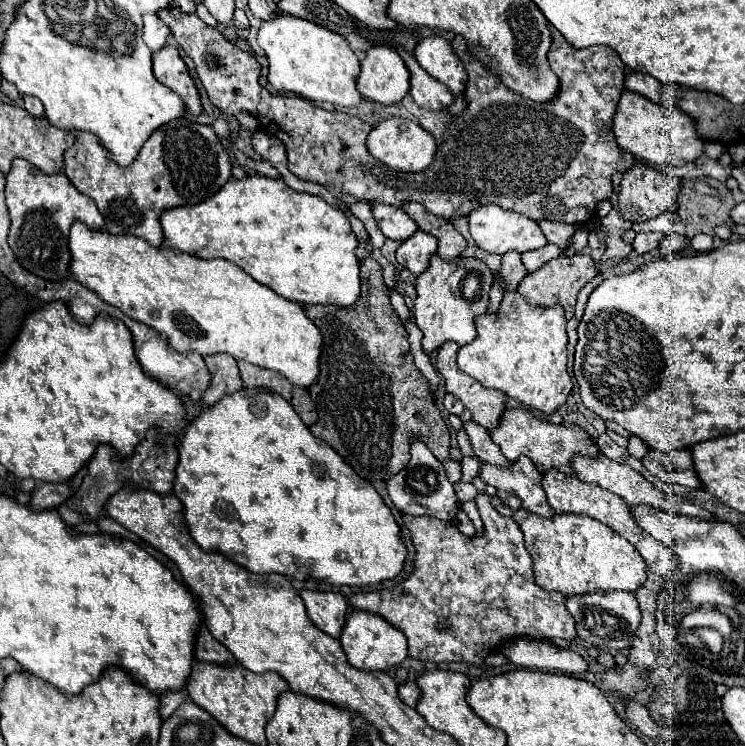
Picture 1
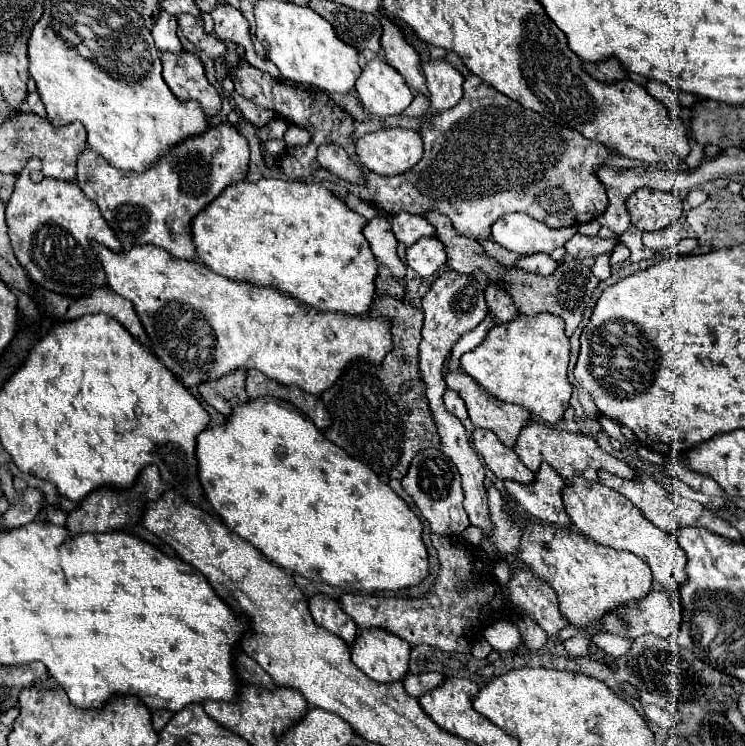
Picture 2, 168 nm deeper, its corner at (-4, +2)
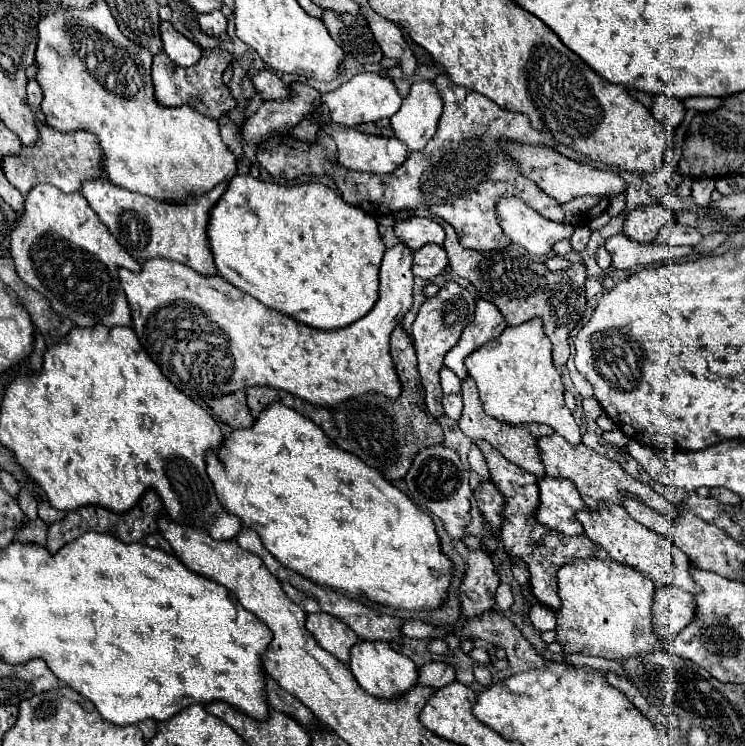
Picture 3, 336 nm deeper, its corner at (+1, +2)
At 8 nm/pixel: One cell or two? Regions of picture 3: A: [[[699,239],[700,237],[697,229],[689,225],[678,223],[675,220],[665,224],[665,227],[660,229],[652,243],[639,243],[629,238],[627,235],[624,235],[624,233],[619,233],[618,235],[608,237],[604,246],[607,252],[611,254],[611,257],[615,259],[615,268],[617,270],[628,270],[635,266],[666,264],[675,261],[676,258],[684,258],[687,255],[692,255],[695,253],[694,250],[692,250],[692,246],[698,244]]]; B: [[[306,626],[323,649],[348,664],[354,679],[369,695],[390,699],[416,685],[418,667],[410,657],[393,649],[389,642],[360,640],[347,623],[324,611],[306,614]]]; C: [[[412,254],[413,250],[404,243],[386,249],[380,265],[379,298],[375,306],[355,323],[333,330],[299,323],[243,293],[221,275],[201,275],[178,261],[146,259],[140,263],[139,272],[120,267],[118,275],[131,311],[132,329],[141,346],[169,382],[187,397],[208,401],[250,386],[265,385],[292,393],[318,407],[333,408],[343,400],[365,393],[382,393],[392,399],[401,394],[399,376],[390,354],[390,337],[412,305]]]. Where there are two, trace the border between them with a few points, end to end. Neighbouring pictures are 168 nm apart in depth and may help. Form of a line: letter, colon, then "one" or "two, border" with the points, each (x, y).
A: two, border (653, 242), (676, 246), (691, 246)
B: two, border (359, 639), (349, 650), (349, 663)
C: one

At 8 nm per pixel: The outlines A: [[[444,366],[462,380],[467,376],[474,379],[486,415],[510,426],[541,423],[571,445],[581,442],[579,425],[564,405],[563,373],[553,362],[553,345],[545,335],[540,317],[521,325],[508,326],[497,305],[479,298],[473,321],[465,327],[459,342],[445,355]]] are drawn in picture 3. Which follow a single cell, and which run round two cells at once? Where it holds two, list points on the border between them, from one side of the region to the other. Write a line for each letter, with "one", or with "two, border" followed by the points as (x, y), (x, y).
A: two, border (507, 325), (496, 338), (485, 342), (463, 360), (468, 375)

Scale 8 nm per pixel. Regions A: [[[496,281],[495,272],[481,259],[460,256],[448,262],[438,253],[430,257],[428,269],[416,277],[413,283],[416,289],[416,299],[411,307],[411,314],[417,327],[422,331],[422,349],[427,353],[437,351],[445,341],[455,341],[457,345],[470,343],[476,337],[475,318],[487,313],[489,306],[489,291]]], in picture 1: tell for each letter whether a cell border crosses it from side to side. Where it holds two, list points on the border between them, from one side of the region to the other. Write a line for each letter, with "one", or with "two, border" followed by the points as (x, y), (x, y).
A: one

